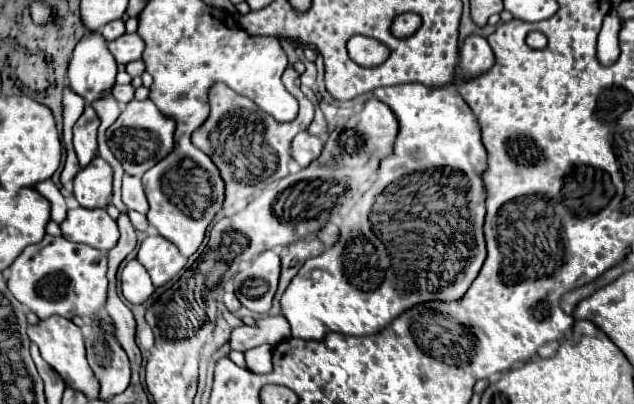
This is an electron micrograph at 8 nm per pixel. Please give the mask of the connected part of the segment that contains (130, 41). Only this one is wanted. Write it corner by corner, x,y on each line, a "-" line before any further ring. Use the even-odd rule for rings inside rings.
124,33
122,37
110,41
108,49
114,55
116,63
128,65
130,61
138,61
142,57
142,53
144,53
144,39
138,33
132,33
132,35

